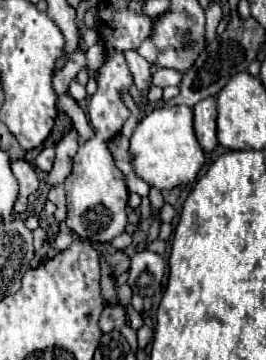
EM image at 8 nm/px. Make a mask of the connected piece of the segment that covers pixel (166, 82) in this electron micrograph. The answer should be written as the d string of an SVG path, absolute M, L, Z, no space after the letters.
M157 69L153 73L153 85L159 85L159 87L179 85L181 79L183 79L183 73L179 73L175 69Z

